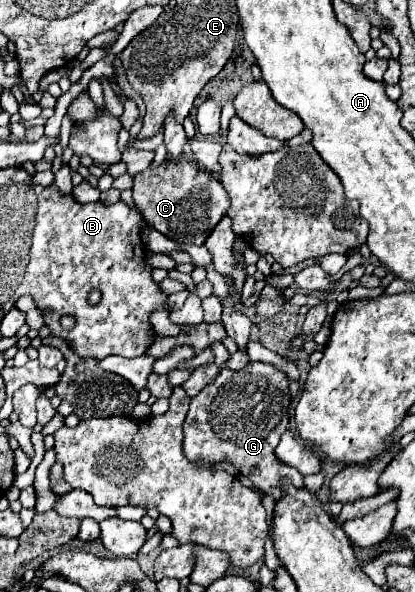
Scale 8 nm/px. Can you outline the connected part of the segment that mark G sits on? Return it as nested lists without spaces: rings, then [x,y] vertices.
[[[248,363],[238,371],[222,369],[222,373],[190,403],[190,411],[184,421],[184,455],[194,463],[228,461],[256,487],[276,499],[282,493],[278,487],[278,479],[282,475],[290,477],[296,487],[304,487],[302,475],[292,467],[278,463],[274,455],[280,435],[290,427],[288,413],[288,379],[276,367],[266,363]]]

